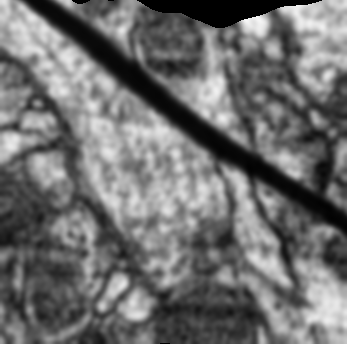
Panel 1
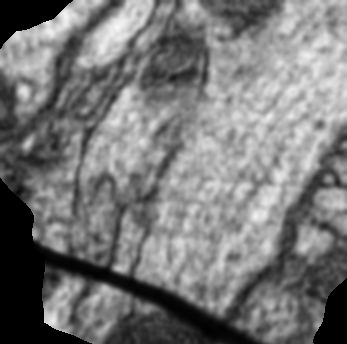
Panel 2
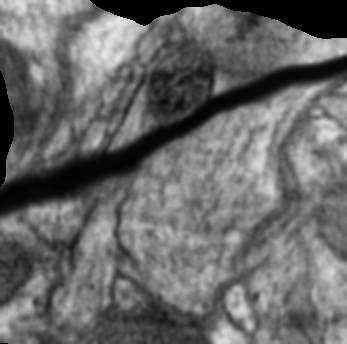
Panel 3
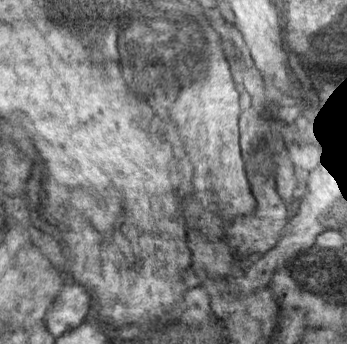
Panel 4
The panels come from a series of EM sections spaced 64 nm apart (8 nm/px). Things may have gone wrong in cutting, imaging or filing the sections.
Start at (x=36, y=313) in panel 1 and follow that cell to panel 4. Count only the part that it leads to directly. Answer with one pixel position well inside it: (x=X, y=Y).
(x=25, y=343)

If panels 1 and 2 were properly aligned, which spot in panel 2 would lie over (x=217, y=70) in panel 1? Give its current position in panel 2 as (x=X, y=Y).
(x=132, y=82)

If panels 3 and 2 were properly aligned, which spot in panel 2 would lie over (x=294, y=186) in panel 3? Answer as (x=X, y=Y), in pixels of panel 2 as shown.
(x=292, y=249)

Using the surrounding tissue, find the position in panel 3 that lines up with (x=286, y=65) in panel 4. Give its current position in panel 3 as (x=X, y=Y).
(x=58, y=112)

